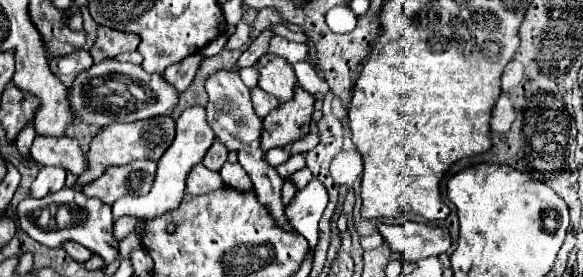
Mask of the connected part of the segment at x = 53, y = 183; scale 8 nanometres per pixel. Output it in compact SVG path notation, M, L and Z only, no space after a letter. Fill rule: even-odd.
M44 166L36 180L32 182L30 188L30 196L32 198L44 198L50 192L58 192L64 188L64 180L66 180L66 172L64 168L56 168L56 166Z

